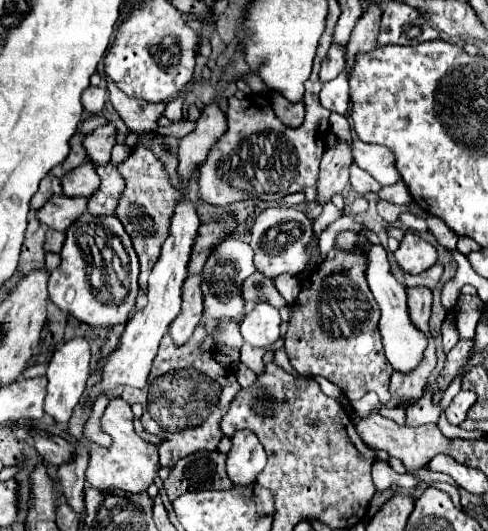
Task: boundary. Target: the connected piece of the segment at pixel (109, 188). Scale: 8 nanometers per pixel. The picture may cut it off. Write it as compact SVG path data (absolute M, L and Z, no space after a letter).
M113 163L97 167L97 173L101 177L101 187L93 193L87 211L91 215L105 215L105 213L115 215L117 199L121 199L121 193L125 191L123 177L121 177L121 173L117 171L117 167Z

